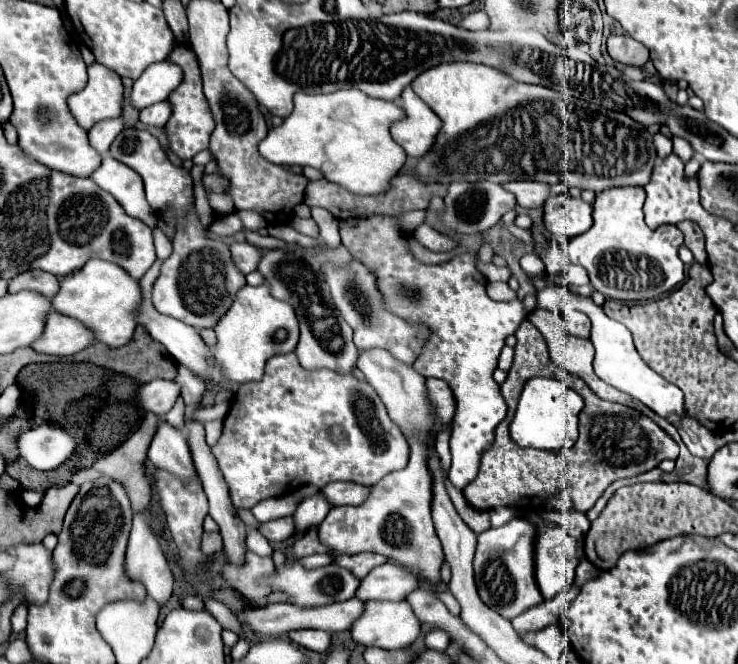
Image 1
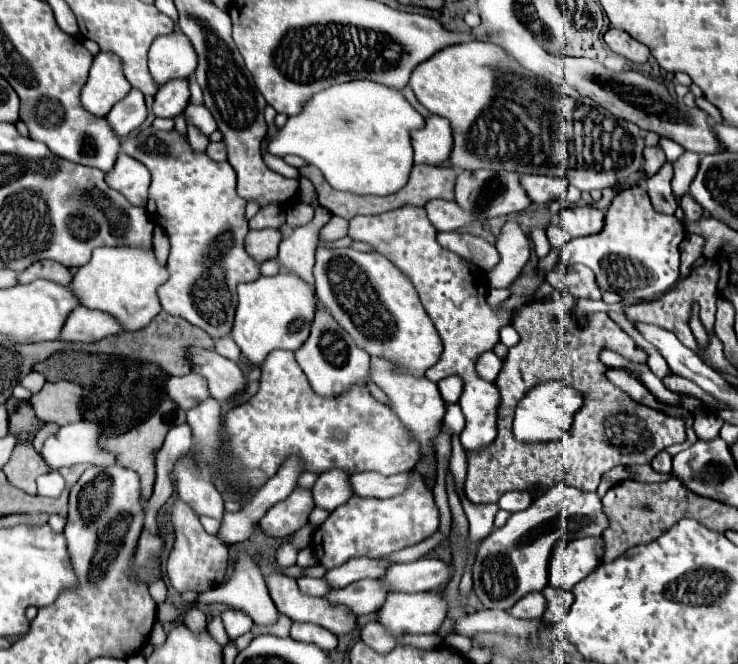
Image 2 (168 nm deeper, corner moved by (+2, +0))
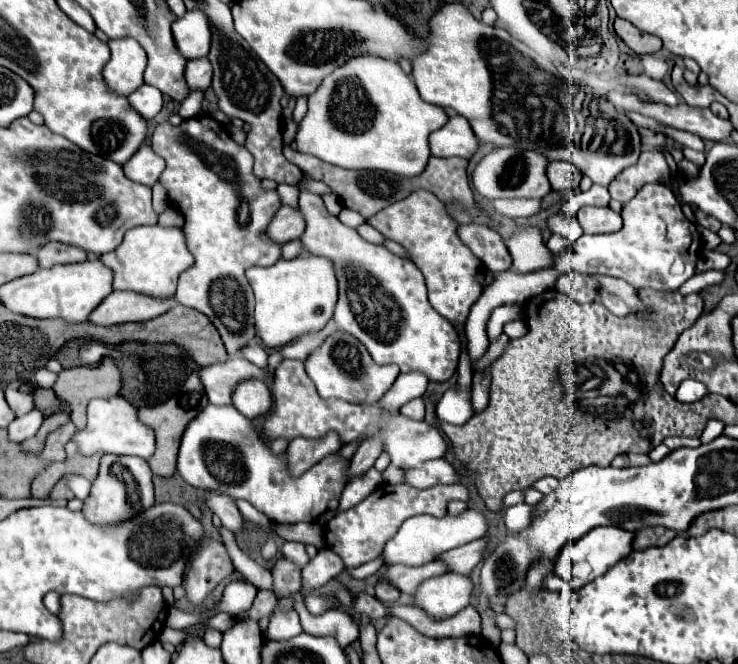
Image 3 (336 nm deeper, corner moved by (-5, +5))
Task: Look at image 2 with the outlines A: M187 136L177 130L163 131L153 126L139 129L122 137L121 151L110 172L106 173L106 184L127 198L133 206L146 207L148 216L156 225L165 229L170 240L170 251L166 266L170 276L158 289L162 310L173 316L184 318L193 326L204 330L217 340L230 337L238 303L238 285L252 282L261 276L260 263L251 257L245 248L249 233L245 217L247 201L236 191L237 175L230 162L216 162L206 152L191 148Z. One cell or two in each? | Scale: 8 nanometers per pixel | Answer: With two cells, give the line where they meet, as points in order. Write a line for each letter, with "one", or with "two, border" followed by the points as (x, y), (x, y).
A: two, border (121, 151), (135, 157), (150, 173), (151, 178), (147, 189), (146, 206)

